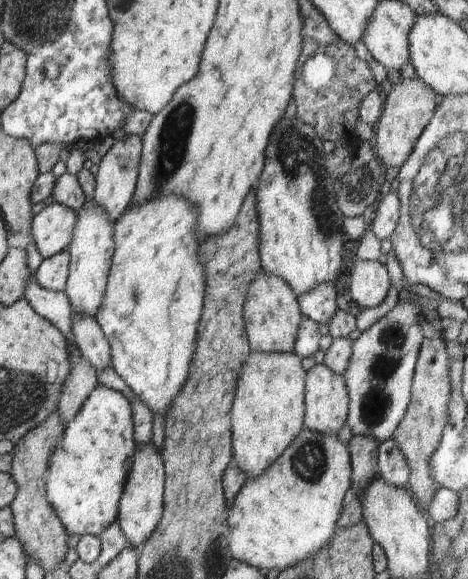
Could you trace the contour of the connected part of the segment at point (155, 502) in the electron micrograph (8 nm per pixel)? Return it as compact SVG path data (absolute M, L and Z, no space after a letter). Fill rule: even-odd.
M150 443L136 444L136 450L132 459L129 473L119 500L117 521L121 526L124 536L131 546L140 549L154 532L163 515L163 490L165 487L165 468L161 454L155 444Z

